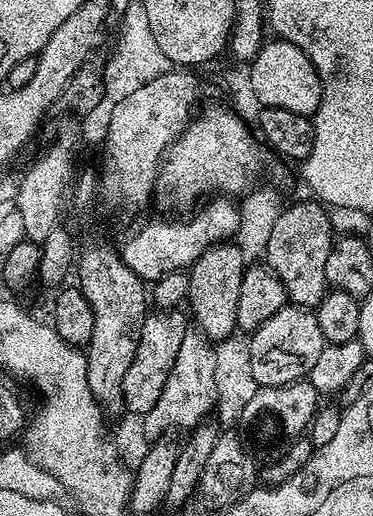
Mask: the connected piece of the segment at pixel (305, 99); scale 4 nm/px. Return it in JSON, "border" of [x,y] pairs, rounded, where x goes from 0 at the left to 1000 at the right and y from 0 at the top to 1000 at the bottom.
{"border":[[[737,74],[713,79],[670,118],[676,169],[702,207],[783,213],[836,227],[863,196],[863,155],[842,124],[788,83]]]}

